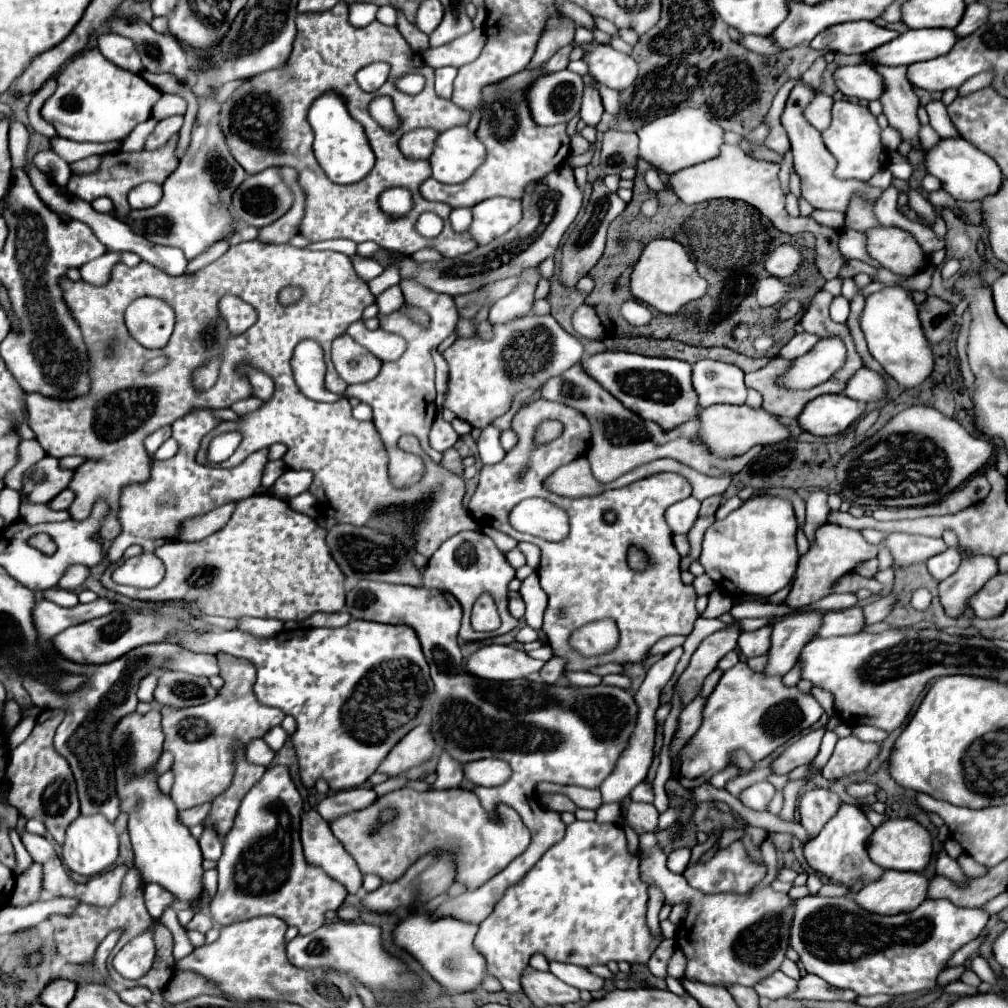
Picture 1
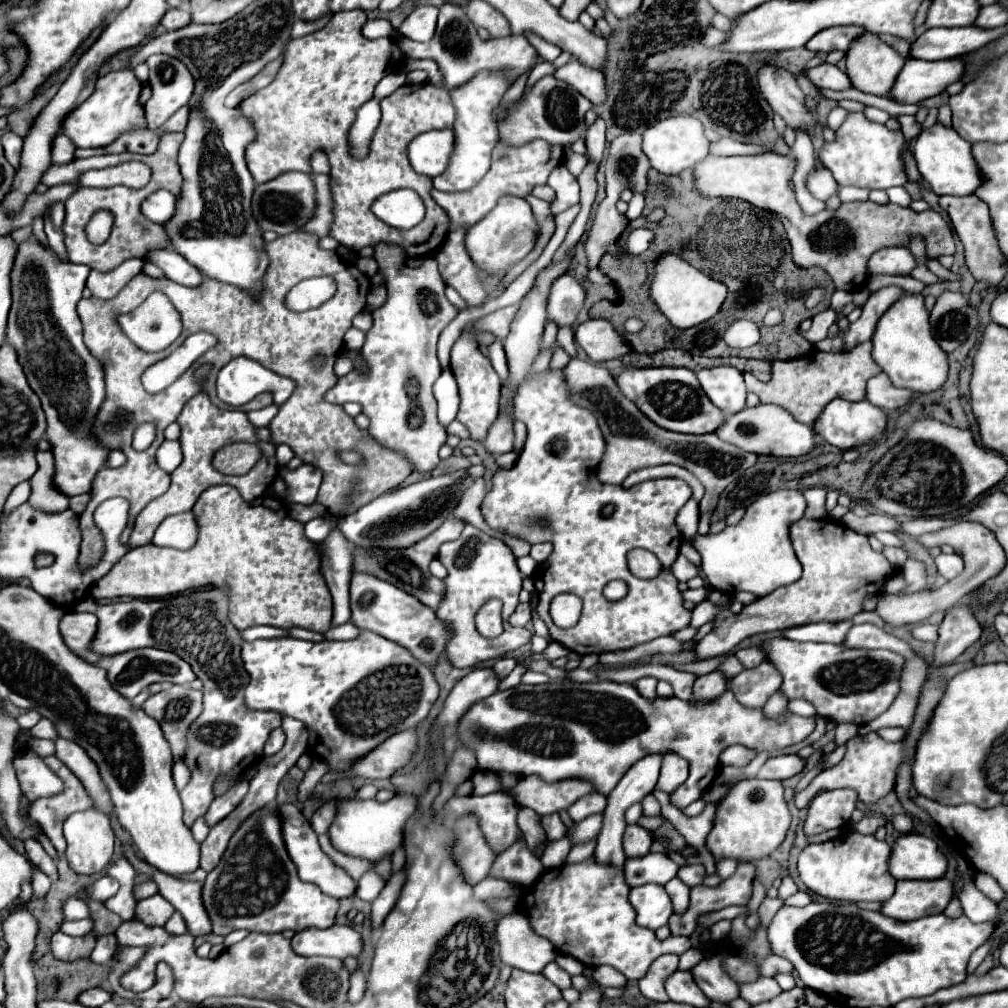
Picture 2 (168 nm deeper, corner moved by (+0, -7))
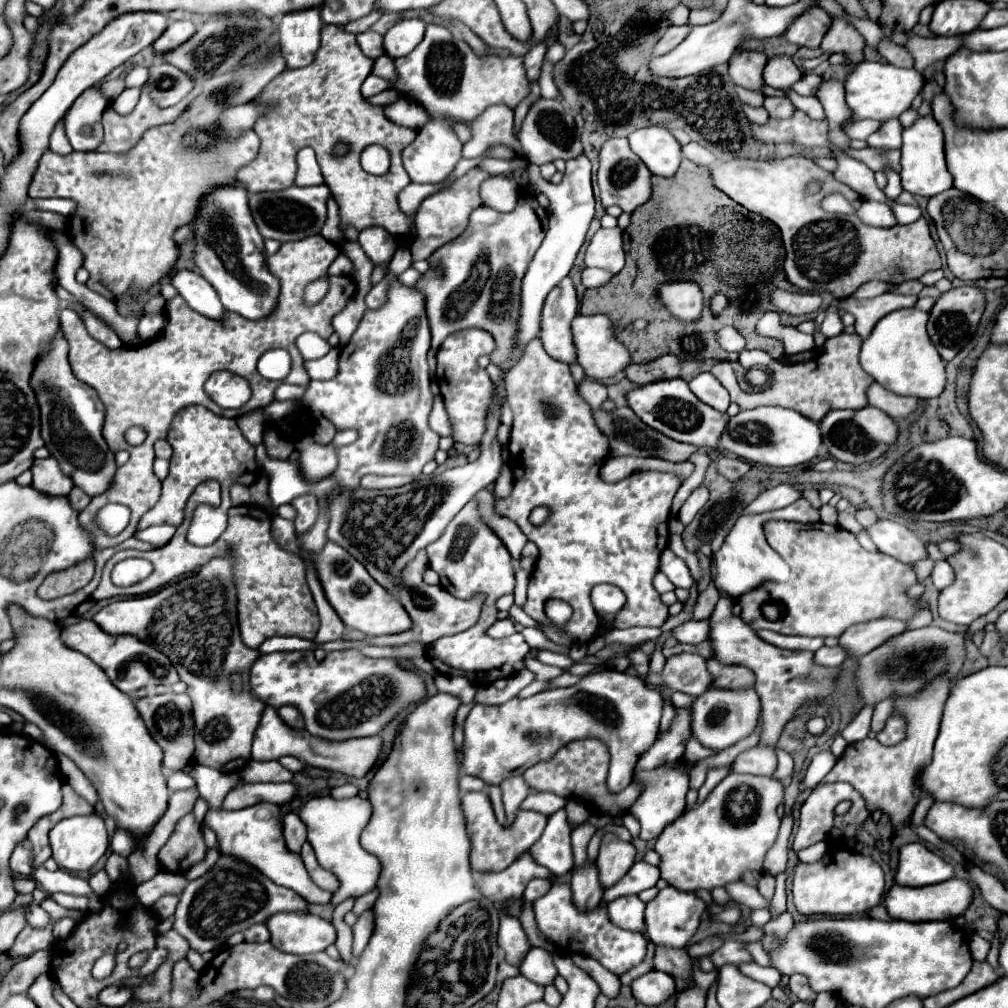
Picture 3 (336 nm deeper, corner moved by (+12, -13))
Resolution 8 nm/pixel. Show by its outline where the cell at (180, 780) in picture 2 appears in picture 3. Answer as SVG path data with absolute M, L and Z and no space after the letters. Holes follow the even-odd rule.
M174 771L168 777L168 789L176 791L176 789L188 789L194 787L194 779L190 779L184 771Z

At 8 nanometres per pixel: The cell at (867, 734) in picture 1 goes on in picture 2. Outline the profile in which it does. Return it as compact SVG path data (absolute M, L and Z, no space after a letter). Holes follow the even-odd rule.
M884 727L884 729L878 729L878 735L886 741L900 741L904 737L906 729L902 727Z

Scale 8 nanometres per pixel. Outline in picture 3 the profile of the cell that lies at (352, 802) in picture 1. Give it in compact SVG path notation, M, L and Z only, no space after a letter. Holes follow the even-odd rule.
M288 813L284 817L284 839L286 839L288 849L294 851L294 853L298 853L300 847L304 845L304 841L306 841L306 825L294 813Z

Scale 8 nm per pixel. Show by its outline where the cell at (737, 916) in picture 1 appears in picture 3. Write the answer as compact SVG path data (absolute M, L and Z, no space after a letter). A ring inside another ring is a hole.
M638 895L618 897L612 903L608 903L608 915L610 921L622 929L644 933L644 907L646 903L640 901Z

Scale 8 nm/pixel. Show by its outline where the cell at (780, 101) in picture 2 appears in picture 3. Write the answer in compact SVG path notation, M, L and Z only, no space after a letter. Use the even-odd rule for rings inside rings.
M744 51L736 53L730 59L730 77L736 85L762 93L764 83L764 67L768 63L768 57L764 53L754 53L754 51Z

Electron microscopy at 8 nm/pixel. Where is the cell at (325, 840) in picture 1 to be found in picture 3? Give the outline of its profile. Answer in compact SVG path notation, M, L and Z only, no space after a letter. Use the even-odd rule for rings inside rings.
M258 803L258 805L246 807L246 809L238 809L238 811L224 811L224 809L208 811L204 821L208 827L212 827L216 831L222 853L230 853L238 859L244 859L246 863L250 863L252 867L262 871L266 877L270 877L276 885L296 891L308 903L330 903L332 893L320 891L320 887L316 887L316 883L312 883L312 879L308 879L308 871L304 871L304 861L300 859L300 855L298 853L292 855L292 853L288 853L288 847L284 847L280 819L282 819L282 811L278 805Z

